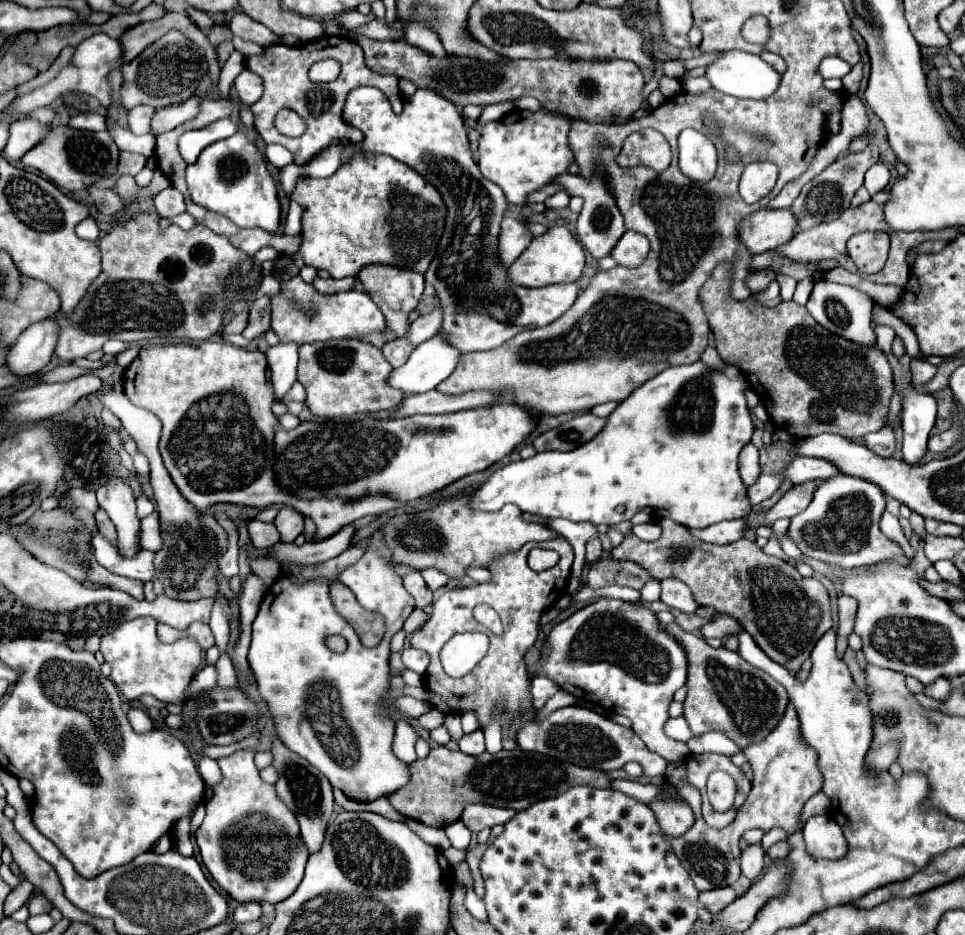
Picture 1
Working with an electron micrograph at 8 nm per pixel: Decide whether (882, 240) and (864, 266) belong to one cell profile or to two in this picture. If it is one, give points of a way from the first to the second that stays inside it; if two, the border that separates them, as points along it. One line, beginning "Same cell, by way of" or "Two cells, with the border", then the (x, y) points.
Same cell, by way of (875, 264)

